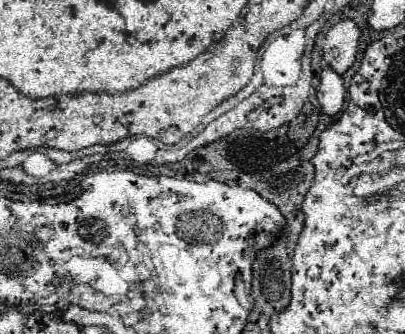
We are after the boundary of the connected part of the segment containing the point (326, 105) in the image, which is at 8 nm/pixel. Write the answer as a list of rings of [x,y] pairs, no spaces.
[[[325,67],[321,71],[321,85],[317,91],[317,99],[327,115],[337,115],[341,111],[345,101],[345,85],[335,69]]]

